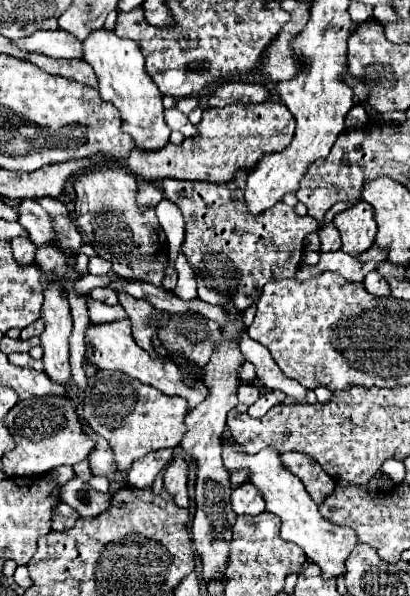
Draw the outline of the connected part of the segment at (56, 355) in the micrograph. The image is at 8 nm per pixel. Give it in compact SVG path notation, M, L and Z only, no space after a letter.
M49 283L45 289L45 301L41 307L41 319L45 321L45 331L41 333L43 347L43 367L49 379L67 385L71 381L69 365L69 335L73 319L69 315L69 303L61 297L61 285Z

